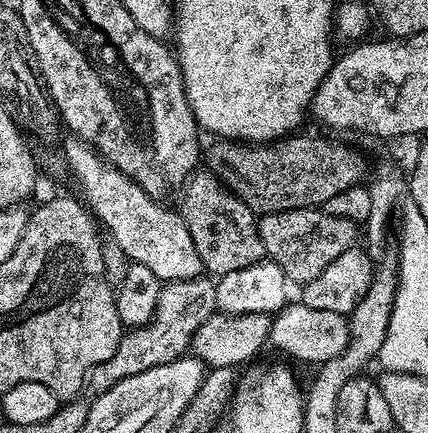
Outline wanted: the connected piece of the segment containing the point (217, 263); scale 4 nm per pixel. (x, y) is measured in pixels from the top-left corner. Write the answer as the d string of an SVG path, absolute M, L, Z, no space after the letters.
M207 171L193 173L184 186L178 216L188 228L190 239L194 239L194 247L209 274L216 273L215 276L221 278L230 271L242 271L244 267L265 260L258 217L246 203L223 188Z

